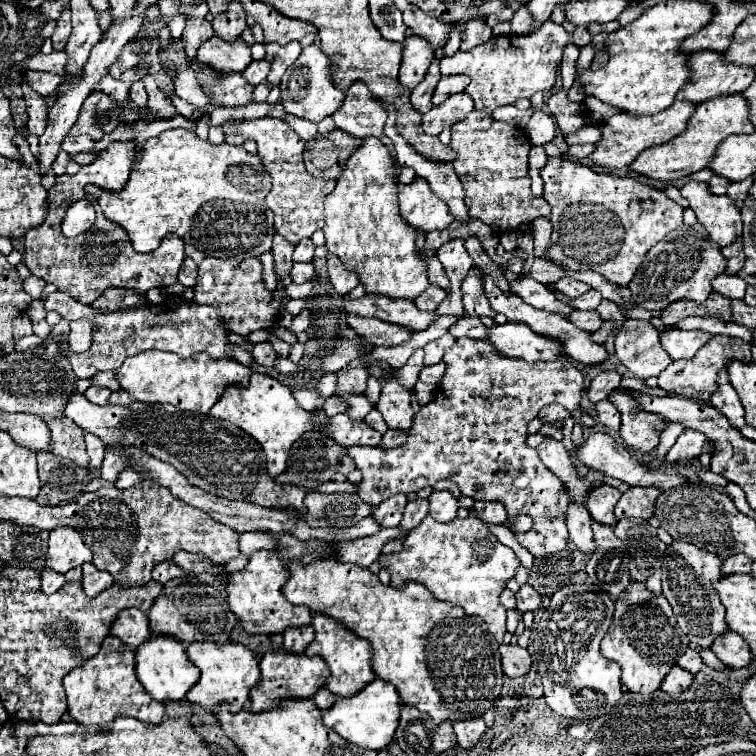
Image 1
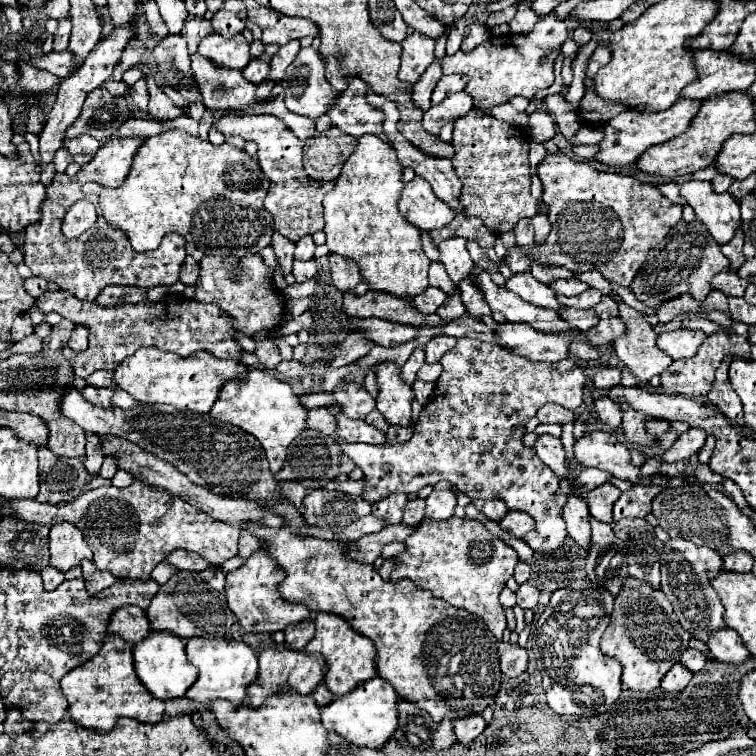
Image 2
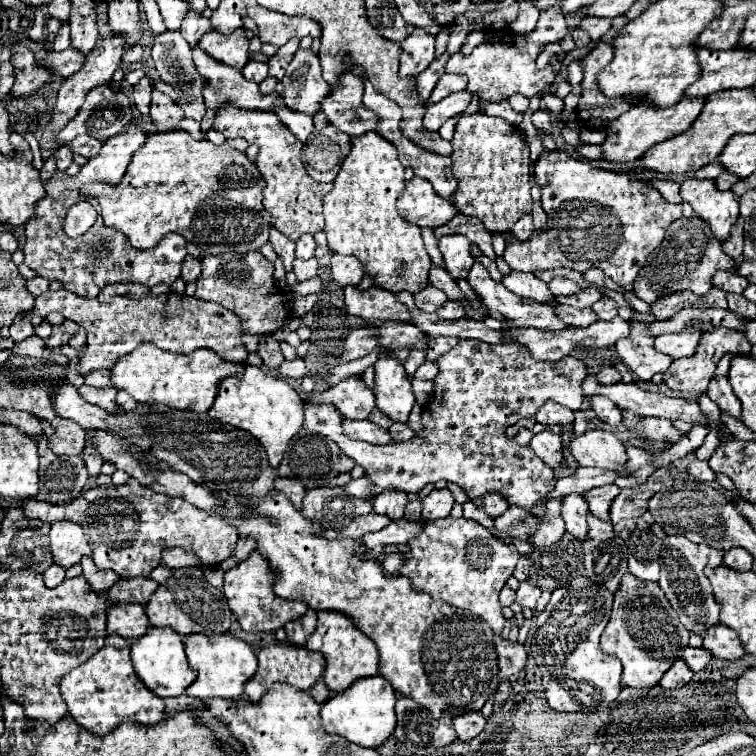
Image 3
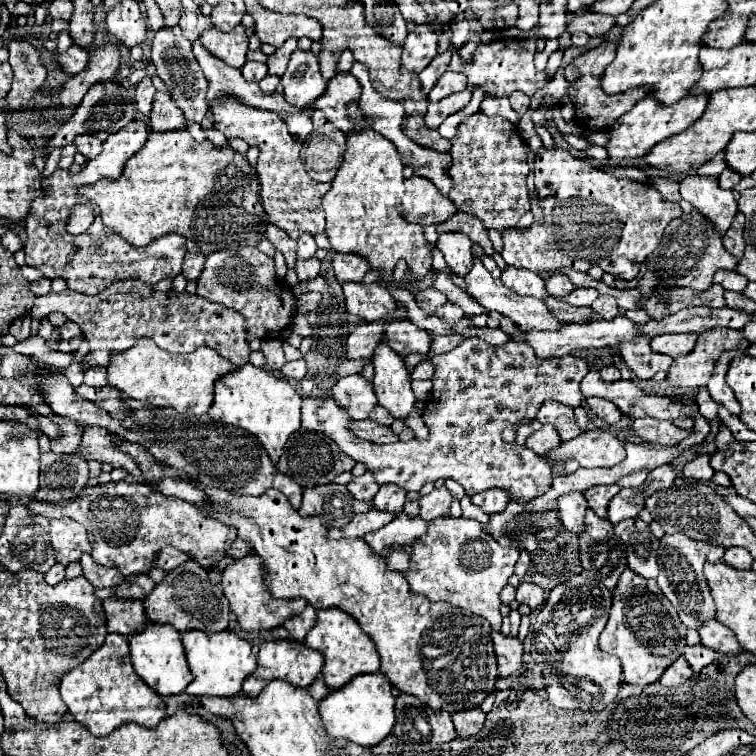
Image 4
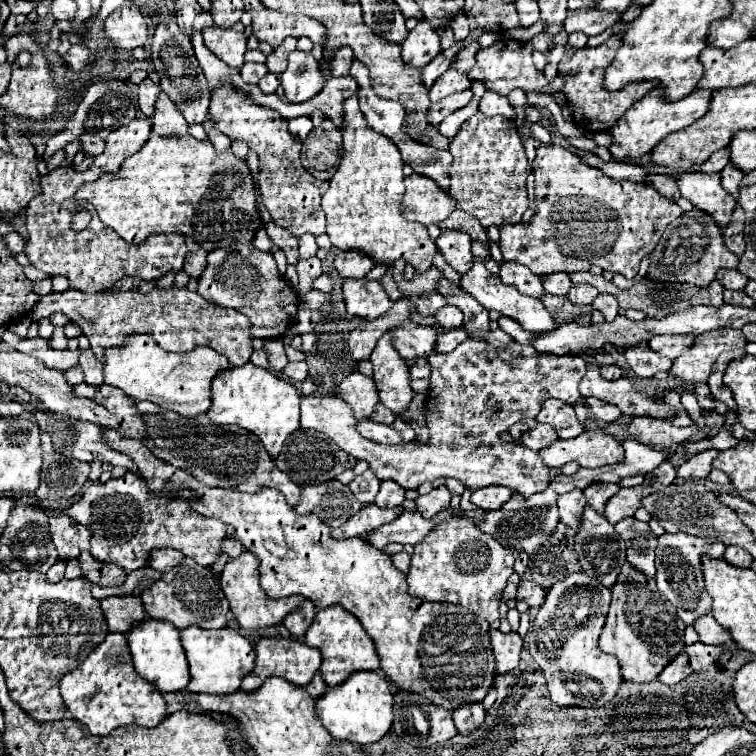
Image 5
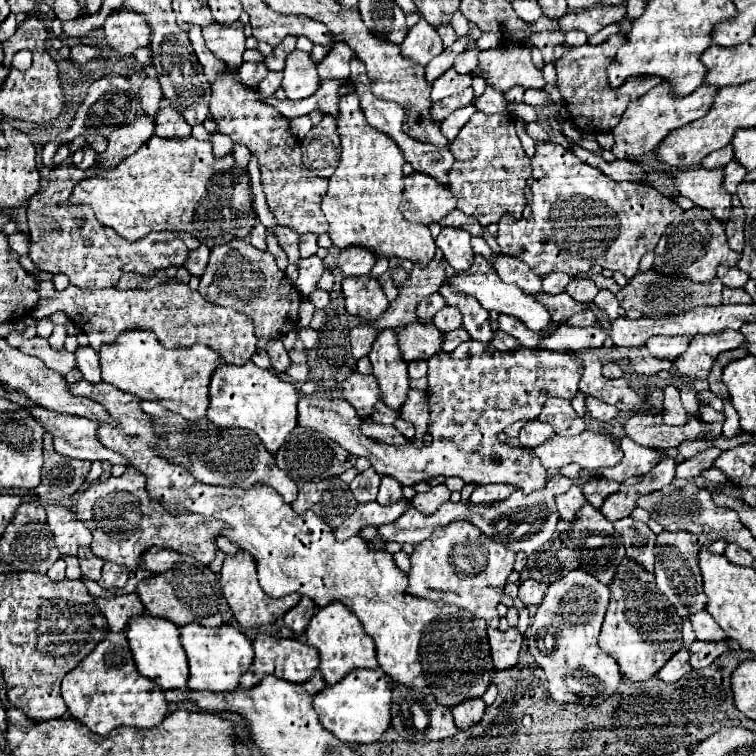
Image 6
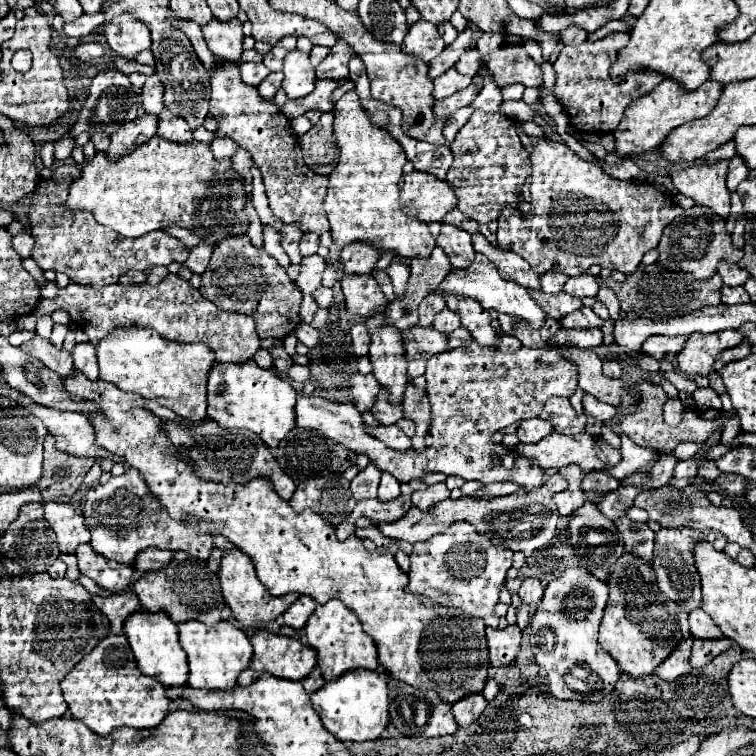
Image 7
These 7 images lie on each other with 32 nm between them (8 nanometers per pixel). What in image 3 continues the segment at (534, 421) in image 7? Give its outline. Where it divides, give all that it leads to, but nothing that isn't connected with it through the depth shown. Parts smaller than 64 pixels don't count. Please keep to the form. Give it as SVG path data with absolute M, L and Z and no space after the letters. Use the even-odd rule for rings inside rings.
M544 430L540 434L534 434L530 448L536 452L538 458L542 458L544 464L548 464L552 470L560 470L564 466L564 458L560 456L562 440L558 434Z

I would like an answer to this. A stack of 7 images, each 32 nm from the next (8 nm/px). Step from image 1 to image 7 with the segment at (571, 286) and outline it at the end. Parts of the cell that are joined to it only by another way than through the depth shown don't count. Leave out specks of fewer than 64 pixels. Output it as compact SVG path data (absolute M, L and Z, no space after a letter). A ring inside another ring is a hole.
M546 272L544 276L540 276L542 292L550 292L550 294L562 292L562 286L566 284L566 280L568 280L568 276L564 276L560 272Z

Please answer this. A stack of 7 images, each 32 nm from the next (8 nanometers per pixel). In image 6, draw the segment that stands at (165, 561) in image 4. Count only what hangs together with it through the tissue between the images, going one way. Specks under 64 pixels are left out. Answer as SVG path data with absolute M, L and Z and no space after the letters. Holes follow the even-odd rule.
M150 548L150 550L142 556L142 568L148 568L148 570L160 574L160 572L170 570L178 560L180 560L180 552L176 552L176 550Z

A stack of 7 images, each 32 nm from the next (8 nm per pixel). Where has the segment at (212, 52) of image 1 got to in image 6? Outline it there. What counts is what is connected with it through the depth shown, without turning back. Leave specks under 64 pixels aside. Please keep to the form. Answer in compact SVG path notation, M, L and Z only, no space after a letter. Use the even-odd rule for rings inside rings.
M234 22L230 26L222 26L222 24L210 24L206 28L202 28L206 46L210 48L210 52L224 60L230 68L240 68L242 64L242 54L244 54L244 24L242 22Z

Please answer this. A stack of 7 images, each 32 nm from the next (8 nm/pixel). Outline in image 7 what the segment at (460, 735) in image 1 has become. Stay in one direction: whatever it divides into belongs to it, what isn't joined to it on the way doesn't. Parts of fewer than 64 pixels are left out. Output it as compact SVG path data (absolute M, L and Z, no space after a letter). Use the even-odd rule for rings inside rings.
M470 694L452 706L452 714L454 714L454 720L458 726L470 726L474 720L480 718L484 708L486 708L484 696L482 694Z

